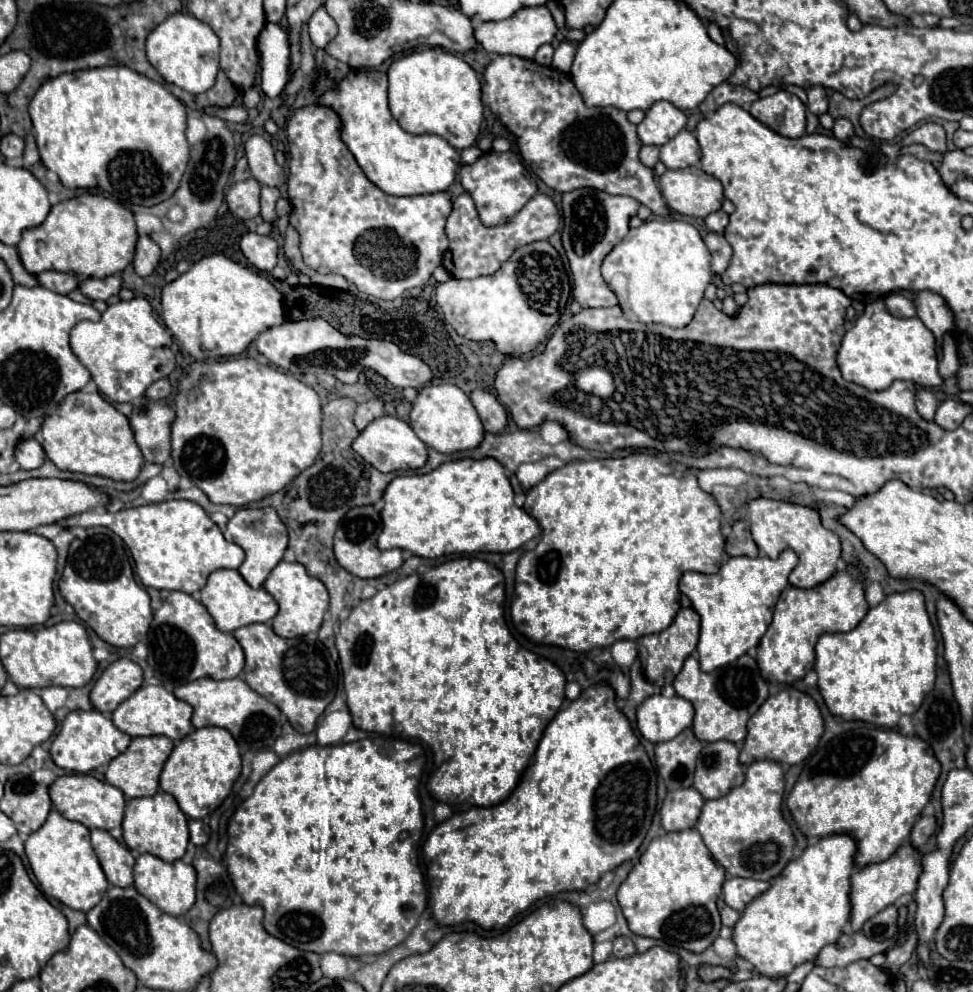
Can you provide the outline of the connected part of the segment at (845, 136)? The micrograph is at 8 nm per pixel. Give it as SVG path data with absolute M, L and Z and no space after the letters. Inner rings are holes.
M839 118L839 120L835 120L833 134L835 134L837 140L849 142L849 140L855 136L855 130L853 130L853 124L851 124L847 118Z

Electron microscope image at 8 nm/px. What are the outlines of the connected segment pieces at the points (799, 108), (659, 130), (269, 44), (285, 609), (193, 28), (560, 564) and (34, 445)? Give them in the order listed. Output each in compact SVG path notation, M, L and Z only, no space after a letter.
M787 90L755 100L749 112L781 136L799 138L805 134L805 104Z
M657 102L647 110L643 122L637 126L637 136L643 144L663 146L685 128L685 122L685 114L671 102Z
M267 22L259 34L261 88L269 98L277 98L289 82L289 40L279 24Z
M281 560L265 580L263 588L277 600L279 612L273 618L273 630L275 634L283 638L297 638L305 636L309 632L317 632L323 624L323 616L329 608L329 592L325 584L319 578L313 578L307 574L305 566L299 562L285 562Z
M177 12L161 22L149 36L147 36L147 58L153 68L165 78L191 94L207 92L217 78L219 72L219 36L213 28L191 14Z
M633 452L625 458L607 458L607 466L601 460L569 462L567 466L547 474L537 486L533 486L527 492L523 510L539 522L543 534L541 534L541 542L533 550L525 552L521 556L521 560L517 562L517 580L515 580L515 596L511 602L511 620L521 634L535 640L537 644L553 644L553 646L561 646L561 648L571 648L575 652L587 652L591 648L611 646L613 642L617 642L621 638L637 640L641 636L661 632L663 628L667 628L667 624L671 624L671 620L679 612L679 586L677 584L679 584L681 574L689 572L689 570L703 572L703 574L715 574L721 568L725 538L721 534L719 504L715 502L715 498L709 492L701 490L695 472L691 472L685 466L681 466L681 470L677 470L669 462L661 462L657 456L647 454L647 452Z
M21 438L15 444L15 462L23 468L23 470L33 470L39 468L45 460L45 452L41 448L41 444L35 438Z

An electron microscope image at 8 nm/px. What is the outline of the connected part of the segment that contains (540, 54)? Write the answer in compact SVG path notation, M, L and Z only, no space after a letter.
M551 44L541 46L535 54L535 62L543 64L543 66L551 66L551 60L553 60L553 46Z

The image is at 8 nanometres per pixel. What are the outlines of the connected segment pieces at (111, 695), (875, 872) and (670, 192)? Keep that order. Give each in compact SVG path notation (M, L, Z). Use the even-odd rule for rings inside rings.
M129 658L111 662L91 690L91 702L99 712L113 712L143 684L143 670Z
M905 840L899 846L899 850L893 856L889 856L887 860L867 864L867 866L863 866L863 870L855 870L851 876L851 926L853 926L853 930L861 930L861 926L871 916L881 912L889 904L895 904L895 900L899 896L913 894L917 890L921 872L923 872L923 866L917 858L917 850L909 840Z
M695 166L667 170L659 182L663 182L663 198L667 206L681 216L707 218L721 210L725 202L721 182Z

